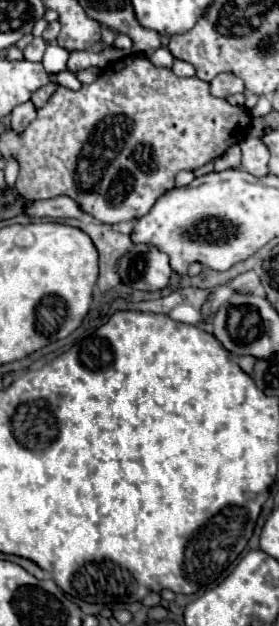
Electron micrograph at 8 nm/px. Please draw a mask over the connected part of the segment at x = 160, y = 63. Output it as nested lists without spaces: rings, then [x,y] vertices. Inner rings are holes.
[[[161,47],[161,49],[157,49],[157,51],[149,57],[149,61],[151,61],[155,67],[171,67],[171,65],[173,65],[173,55],[171,55],[169,49]]]

